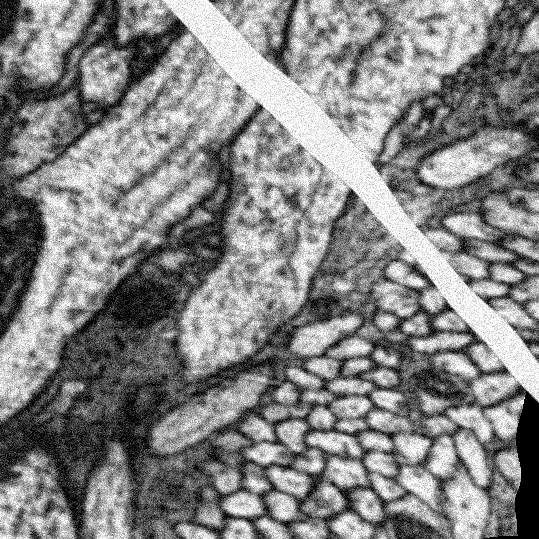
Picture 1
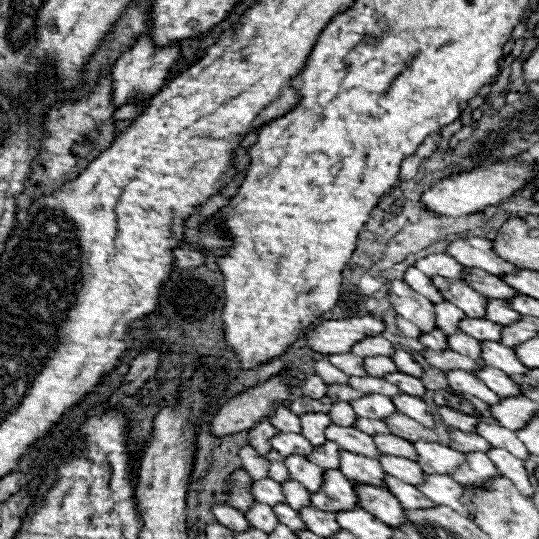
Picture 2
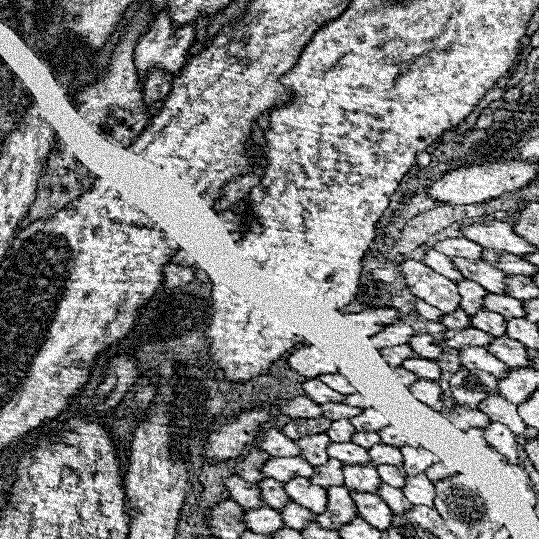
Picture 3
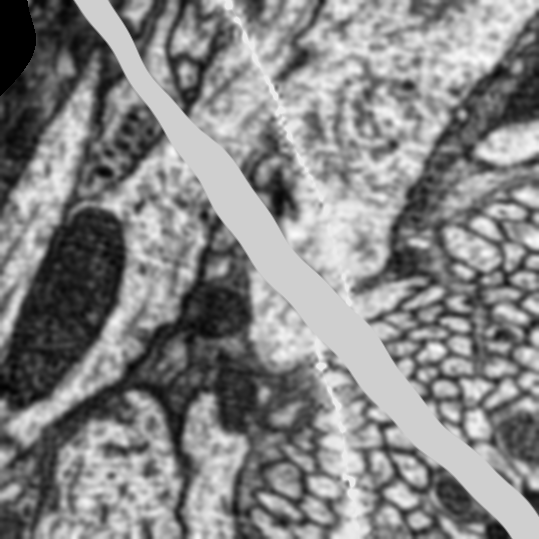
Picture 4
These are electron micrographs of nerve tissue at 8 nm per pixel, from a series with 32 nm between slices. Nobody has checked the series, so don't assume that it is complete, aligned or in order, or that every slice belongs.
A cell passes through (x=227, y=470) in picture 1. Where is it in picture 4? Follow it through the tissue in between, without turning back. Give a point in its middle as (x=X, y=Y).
(x=306, y=463)

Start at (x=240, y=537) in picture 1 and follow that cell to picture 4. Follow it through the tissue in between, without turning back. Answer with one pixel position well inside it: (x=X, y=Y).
(x=313, y=509)

